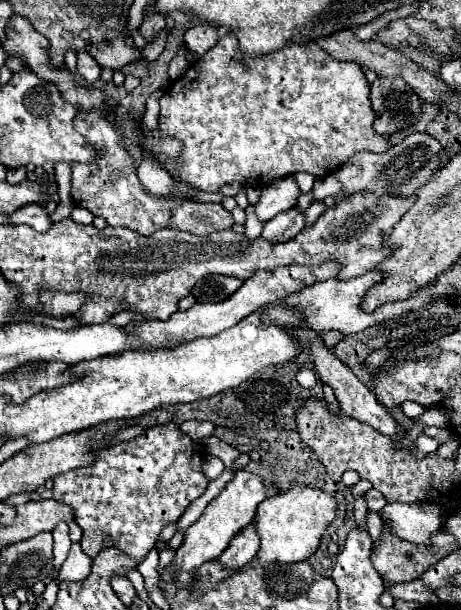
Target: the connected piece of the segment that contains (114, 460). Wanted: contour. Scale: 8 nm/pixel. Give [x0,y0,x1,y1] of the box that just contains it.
[54,424,208,564]

